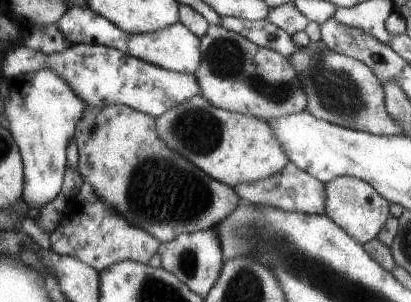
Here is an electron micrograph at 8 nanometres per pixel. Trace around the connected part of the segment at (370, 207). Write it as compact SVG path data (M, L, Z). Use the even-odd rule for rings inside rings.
M340 175L324 184L327 193L325 214L350 236L355 237L361 245L375 239L383 230L384 223L391 218L389 211L391 202L367 181L350 175Z

